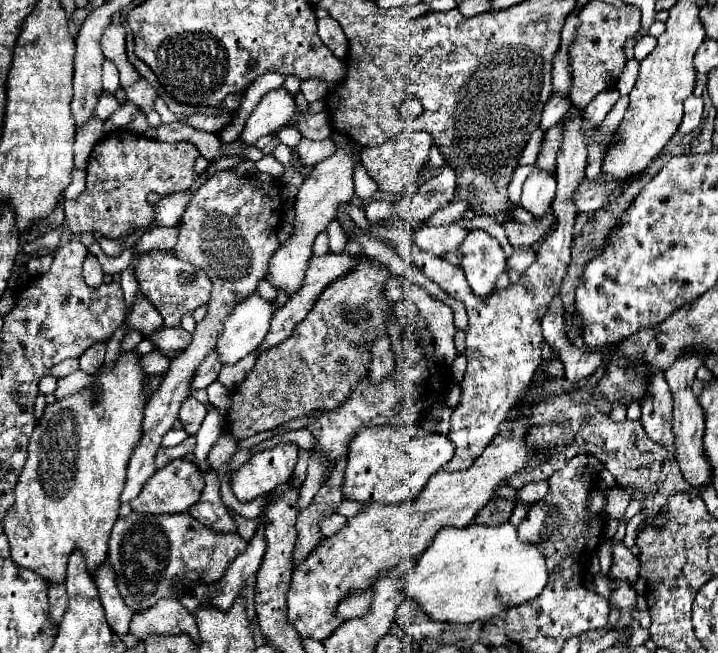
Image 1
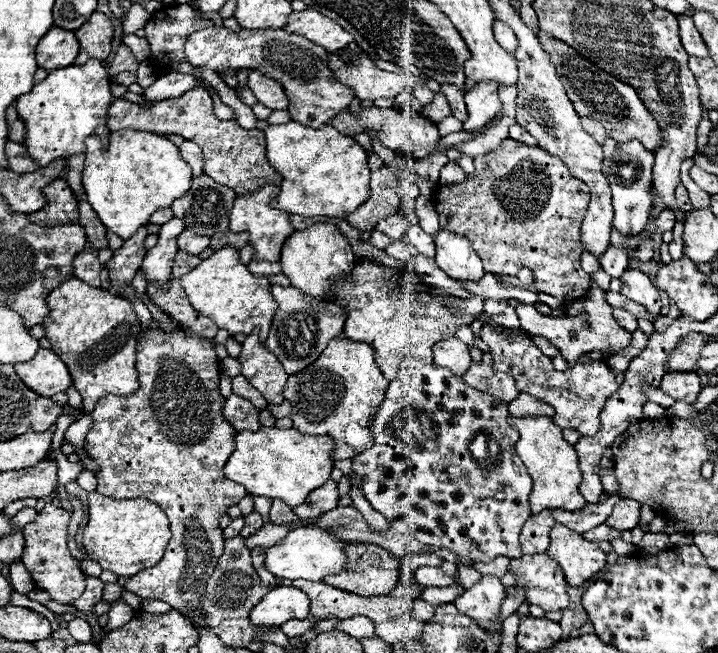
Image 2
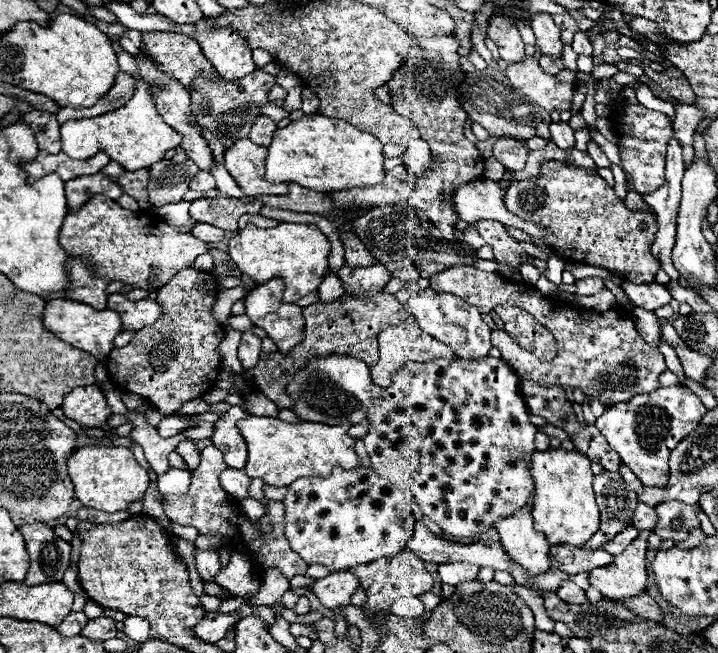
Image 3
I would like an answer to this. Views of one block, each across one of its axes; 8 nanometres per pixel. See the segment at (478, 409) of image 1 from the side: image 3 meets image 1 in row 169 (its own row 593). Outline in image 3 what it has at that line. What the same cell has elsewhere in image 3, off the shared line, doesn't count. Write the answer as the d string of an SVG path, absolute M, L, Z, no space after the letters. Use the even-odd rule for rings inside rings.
M570 580L562 582L560 588L556 590L556 594L558 594L564 602L568 602L568 604L584 604L584 602L588 602L584 590L578 588L578 586L576 586L574 582L570 582Z

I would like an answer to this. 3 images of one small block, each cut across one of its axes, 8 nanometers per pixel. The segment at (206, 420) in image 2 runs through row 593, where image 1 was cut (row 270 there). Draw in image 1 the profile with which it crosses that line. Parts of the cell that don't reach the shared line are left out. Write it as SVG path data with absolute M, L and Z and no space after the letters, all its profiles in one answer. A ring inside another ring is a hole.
M152 250L140 254L134 266L134 276L138 280L140 292L158 308L158 312L164 316L164 324L172 328L180 326L184 314L190 314L192 310L204 306L210 300L212 284L204 270L194 266L192 262L178 258L174 252L168 250Z

